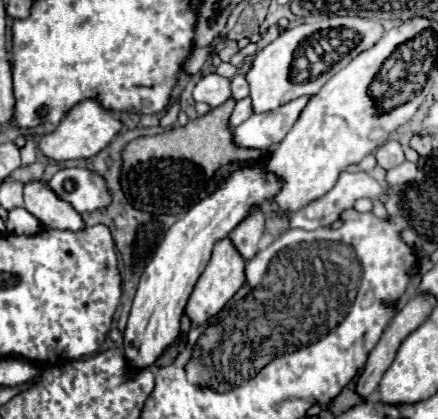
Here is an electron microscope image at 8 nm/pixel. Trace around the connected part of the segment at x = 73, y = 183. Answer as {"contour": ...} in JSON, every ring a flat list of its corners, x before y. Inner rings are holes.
{"contour":[[62,168,52,176,48,186,80,214,102,210,112,204,106,178,88,168]]}

